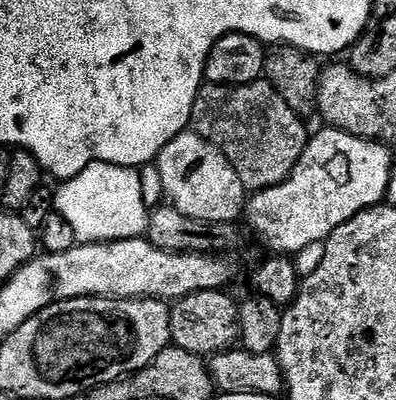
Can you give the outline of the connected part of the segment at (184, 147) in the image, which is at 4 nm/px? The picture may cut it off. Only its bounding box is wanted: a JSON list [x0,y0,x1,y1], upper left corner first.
[154,131,246,227]

